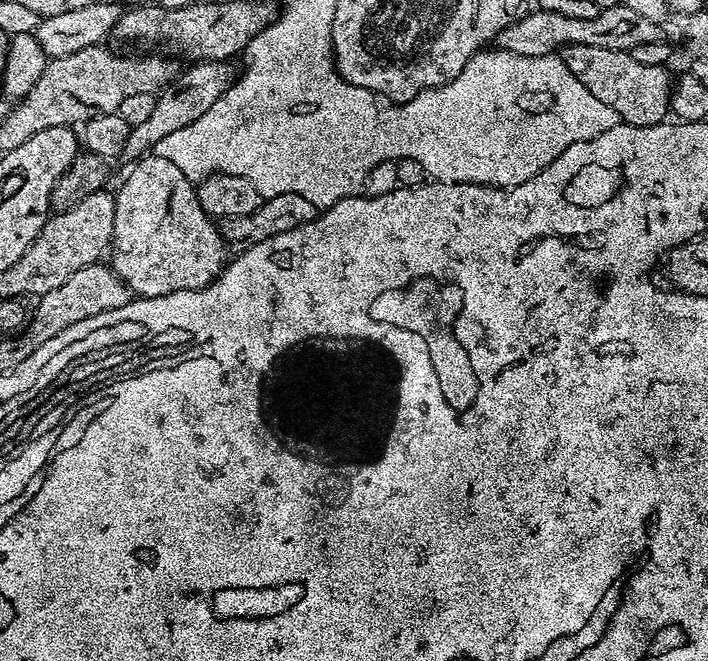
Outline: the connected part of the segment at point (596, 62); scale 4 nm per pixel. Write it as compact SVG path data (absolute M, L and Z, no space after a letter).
M570 44L563 49L562 59L566 62L566 70L594 94L594 98L606 102L610 110L614 110L625 124L634 126L654 126L665 123L669 115L674 76L667 71L665 65L645 66L630 58L628 52L618 50L602 50L602 46L578 46Z

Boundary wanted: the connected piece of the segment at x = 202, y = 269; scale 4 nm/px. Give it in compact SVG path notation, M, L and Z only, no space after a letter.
M145 154L131 165L132 168L128 172L128 177L120 184L120 189L115 189L114 195L116 205L114 206L114 234L112 235L112 243L110 245L110 267L115 272L116 277L128 287L129 293L133 297L139 298L158 298L166 294L174 294L178 290L194 290L195 288L204 288L207 284L211 284L221 272L224 271L226 263L226 245L220 236L220 229L217 221L206 214L206 210L202 210L202 206L196 197L197 185L193 181L186 178L186 174L182 174L182 170L178 170L178 166L174 166L174 162L170 162L170 158L162 158L155 154Z

